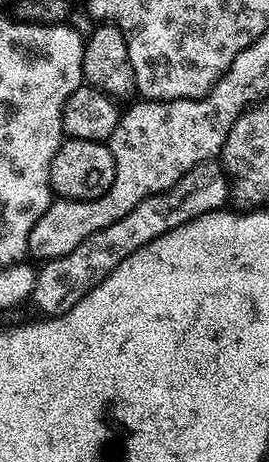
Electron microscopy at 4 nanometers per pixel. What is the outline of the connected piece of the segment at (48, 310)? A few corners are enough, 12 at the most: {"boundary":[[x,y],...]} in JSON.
{"boundary":[[219,161],[43,263],[31,305],[70,312],[126,256],[230,198]]}

